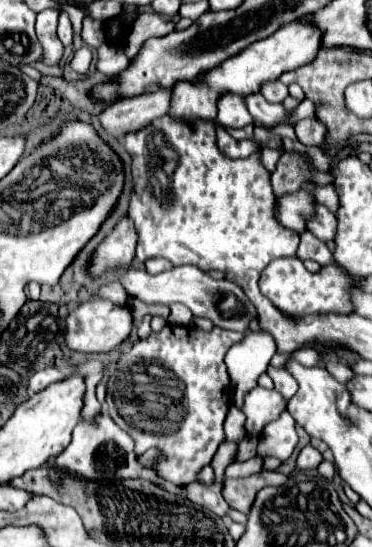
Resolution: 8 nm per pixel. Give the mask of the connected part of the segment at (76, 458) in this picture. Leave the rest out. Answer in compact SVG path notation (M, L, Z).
M100 413L94 417L94 421L86 421L80 419L80 423L74 427L74 435L72 435L72 443L50 461L50 479L54 483L62 481L64 475L74 475L74 477L82 477L82 479L148 479L150 483L158 483L162 485L162 489L178 495L176 487L158 479L156 473L152 469L144 469L144 465L140 465L136 461L136 453L134 453L134 441L132 437L128 437L128 433L124 433L110 417L108 413Z

